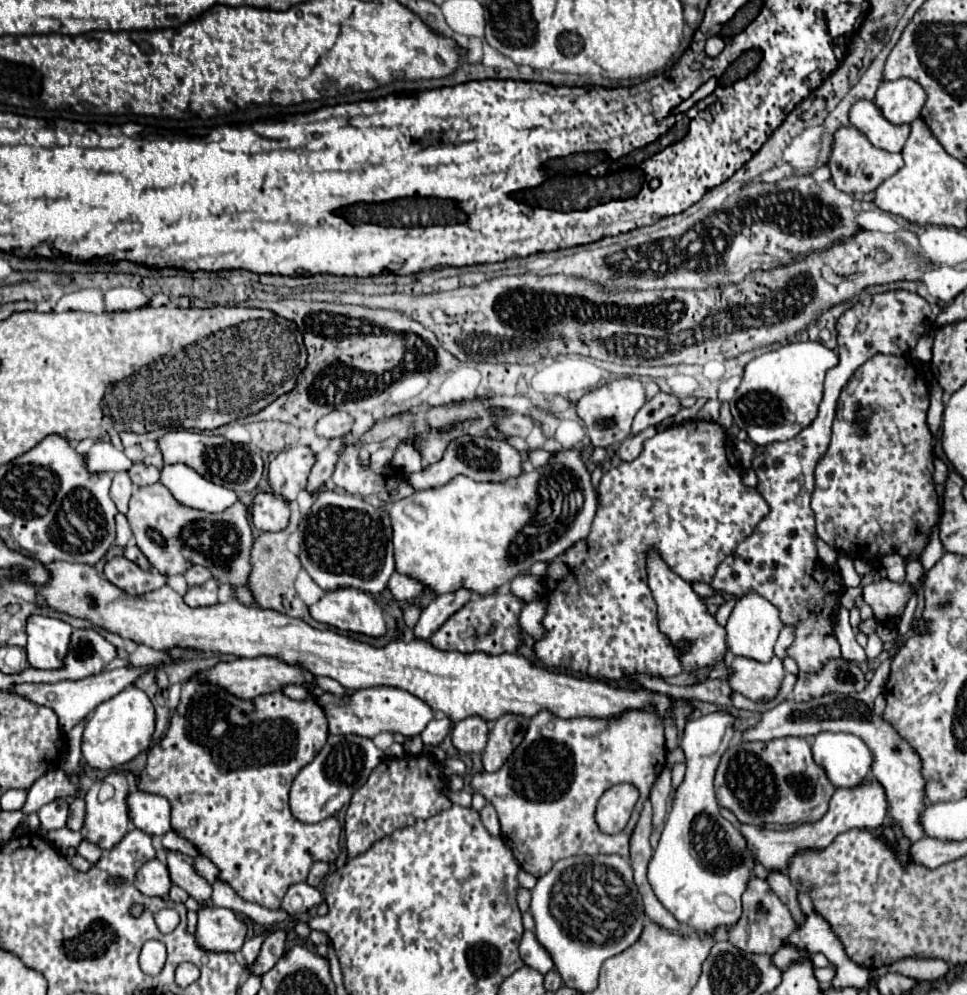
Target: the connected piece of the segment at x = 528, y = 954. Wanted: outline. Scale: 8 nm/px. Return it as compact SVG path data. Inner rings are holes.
M524 931L522 943L520 943L520 957L528 967L540 971L542 975L546 975L548 971L554 969L554 961L550 957L550 953L538 943L538 939L532 931Z

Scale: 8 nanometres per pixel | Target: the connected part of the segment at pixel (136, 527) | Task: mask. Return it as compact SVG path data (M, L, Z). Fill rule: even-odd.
M158 481L150 487L140 487L132 495L126 519L132 527L140 551L156 571L172 577L186 573L192 565L202 565L210 569L212 577L218 583L228 583L230 587L234 587L236 599L242 605L258 607L252 591L246 587L252 571L250 553L254 545L254 533L250 513L244 503L238 501L222 513L194 511L190 507L182 507Z

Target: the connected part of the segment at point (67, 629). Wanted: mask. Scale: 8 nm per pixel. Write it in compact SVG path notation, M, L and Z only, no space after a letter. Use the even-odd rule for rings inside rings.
M32 615L28 619L26 631L28 663L34 669L62 669L74 629L60 619Z

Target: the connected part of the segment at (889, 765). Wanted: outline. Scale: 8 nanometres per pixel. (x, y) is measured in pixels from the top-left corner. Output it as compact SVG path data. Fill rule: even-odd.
M898 635L898 639L894 641L894 645L890 649L888 659L880 663L880 667L874 671L874 677L864 691L854 693L854 695L830 693L830 695L812 699L808 703L796 703L792 699L786 699L772 711L762 713L762 719L754 727L746 729L742 733L742 737L746 741L772 741L772 739L780 739L780 737L812 737L812 735L818 735L824 731L832 731L832 733L844 731L844 733L858 735L860 739L864 739L864 743L870 747L870 751L874 755L872 779L876 779L884 787L890 819L902 829L902 833L910 841L918 841L924 837L922 827L918 827L918 811L922 811L922 807L924 807L924 795L922 795L924 779L920 775L920 767L922 767L920 759L918 759L918 755L914 755L914 749L906 743L906 739L902 739L890 727L890 723L882 721L882 717L878 717L872 709L874 699L882 693L882 689L888 681L890 663L892 663L894 655L898 653L900 643L902 643L902 637Z

